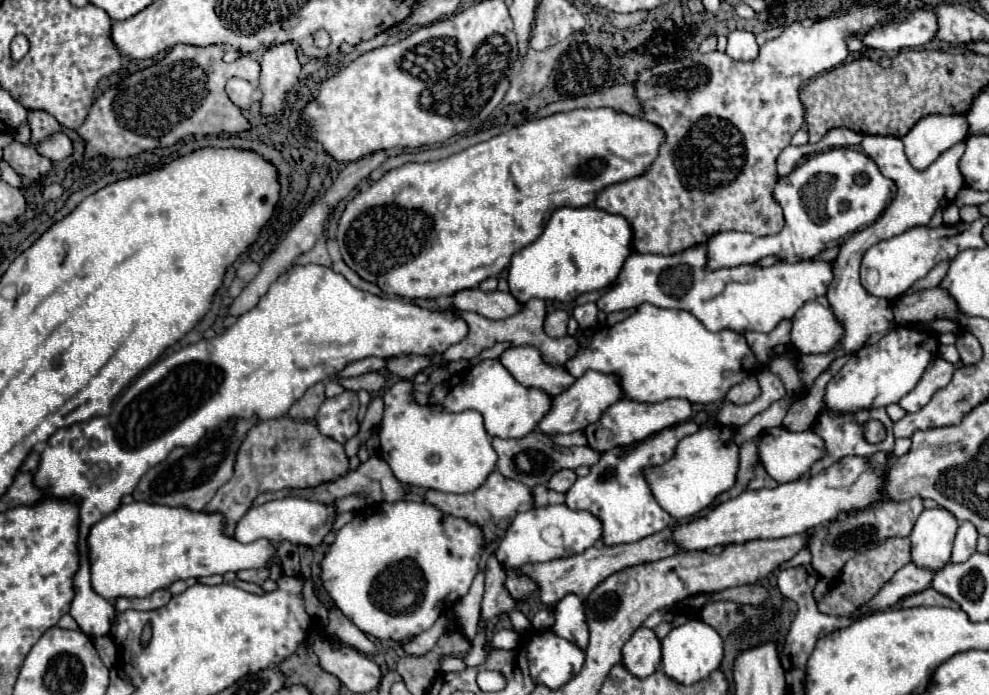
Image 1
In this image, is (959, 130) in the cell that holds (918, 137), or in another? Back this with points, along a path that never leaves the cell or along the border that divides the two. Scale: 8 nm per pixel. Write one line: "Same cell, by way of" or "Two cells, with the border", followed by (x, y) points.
Same cell, by way of (928, 129)

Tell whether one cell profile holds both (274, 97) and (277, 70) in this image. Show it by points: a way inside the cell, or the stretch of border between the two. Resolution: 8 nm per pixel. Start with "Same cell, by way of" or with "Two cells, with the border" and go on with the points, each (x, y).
Same cell, by way of (270, 91)

